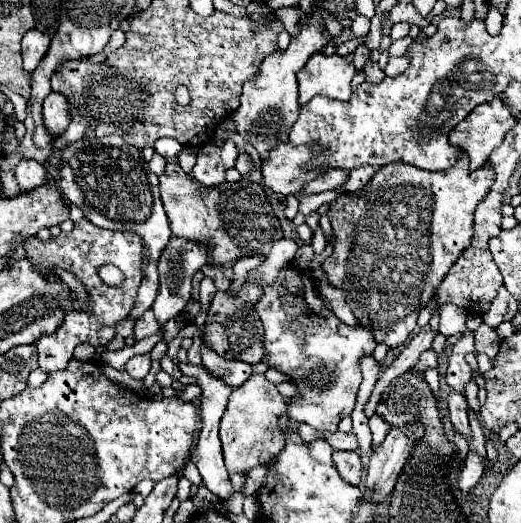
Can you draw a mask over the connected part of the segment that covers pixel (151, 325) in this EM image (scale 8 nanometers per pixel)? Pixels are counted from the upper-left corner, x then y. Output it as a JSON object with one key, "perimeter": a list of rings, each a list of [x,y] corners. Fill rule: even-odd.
{"perimeter":[[[148,310],[148,312],[146,312],[142,318],[138,318],[136,324],[134,324],[136,340],[142,340],[142,338],[146,338],[146,336],[152,336],[152,334],[156,334],[158,330],[160,330],[160,324],[156,322],[152,310]]]}

